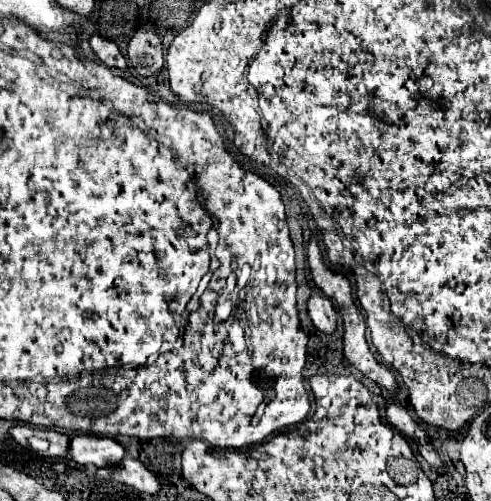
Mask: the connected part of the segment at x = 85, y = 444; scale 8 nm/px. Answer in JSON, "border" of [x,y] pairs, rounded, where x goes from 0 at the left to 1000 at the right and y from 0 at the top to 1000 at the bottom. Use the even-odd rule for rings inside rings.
{"border":[[[153,868],[145,876],[145,912],[165,924],[189,924],[198,932],[238,928],[255,908],[251,888],[242,888],[226,872],[198,872],[198,868]]]}

